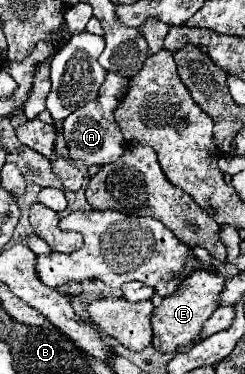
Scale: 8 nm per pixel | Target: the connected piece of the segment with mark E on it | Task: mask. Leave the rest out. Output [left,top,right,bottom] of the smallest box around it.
[153,271,227,353]

